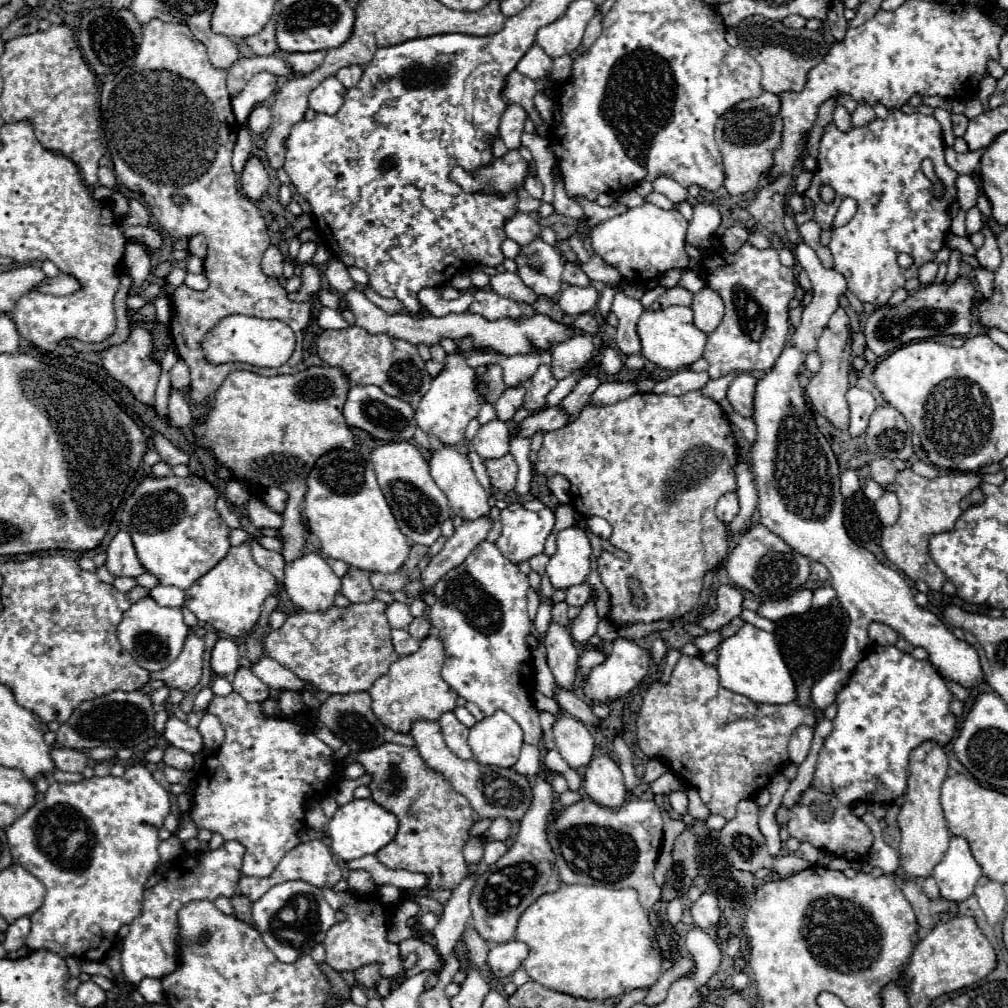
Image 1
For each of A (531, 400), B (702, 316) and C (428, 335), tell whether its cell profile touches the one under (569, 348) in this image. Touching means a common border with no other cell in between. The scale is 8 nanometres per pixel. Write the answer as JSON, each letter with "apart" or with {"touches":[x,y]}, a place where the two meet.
{"A":{"touches":[553,372]},"B":"apart","C":{"touches":[564,341]}}

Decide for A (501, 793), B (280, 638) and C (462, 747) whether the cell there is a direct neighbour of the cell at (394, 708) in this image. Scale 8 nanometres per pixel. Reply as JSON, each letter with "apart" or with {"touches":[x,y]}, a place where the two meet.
{"A":{"touches":[421,719]},"B":{"touches":[385,673]},"C":{"touches":[444,713]}}

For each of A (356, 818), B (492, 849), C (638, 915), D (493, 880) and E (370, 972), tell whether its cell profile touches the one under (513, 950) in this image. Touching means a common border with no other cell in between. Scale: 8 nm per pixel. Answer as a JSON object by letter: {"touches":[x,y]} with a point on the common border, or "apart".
{"A":"apart","B":"apart","C":{"touches":[527,946]},"D":{"touches":[503,941]},"E":"apart"}

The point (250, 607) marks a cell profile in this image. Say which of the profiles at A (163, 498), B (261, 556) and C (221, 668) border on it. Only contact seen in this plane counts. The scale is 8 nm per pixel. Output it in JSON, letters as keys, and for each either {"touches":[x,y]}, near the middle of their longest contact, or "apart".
{"A":{"touches":[209,569]},"B":{"touches":[260,565]},"C":{"touches":[229,637]}}

